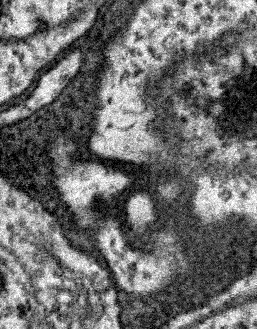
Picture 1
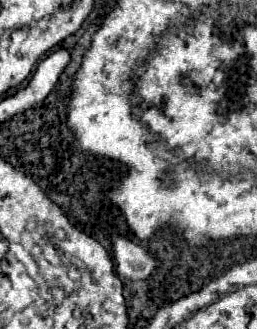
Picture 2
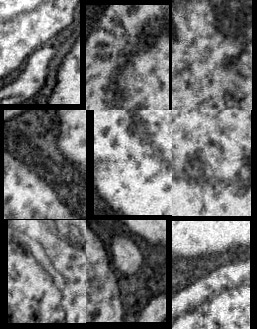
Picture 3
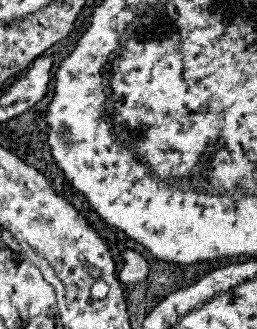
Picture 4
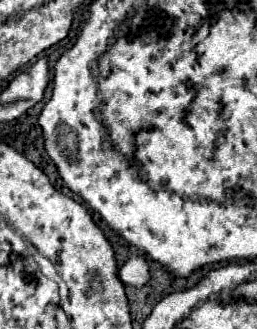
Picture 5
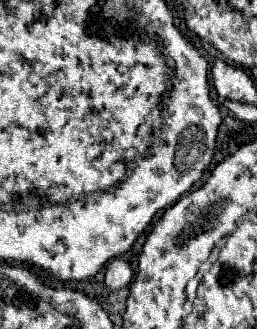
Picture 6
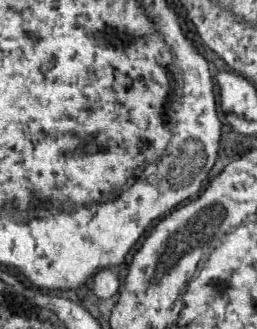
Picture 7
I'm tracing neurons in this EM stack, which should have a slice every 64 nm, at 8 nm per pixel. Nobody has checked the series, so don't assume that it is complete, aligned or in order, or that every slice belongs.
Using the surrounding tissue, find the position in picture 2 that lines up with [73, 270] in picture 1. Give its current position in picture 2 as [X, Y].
[75, 262]

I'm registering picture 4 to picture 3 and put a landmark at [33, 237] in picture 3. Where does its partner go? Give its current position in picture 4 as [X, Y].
[25, 243]

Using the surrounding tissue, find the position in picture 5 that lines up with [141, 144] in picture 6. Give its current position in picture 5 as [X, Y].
[115, 144]

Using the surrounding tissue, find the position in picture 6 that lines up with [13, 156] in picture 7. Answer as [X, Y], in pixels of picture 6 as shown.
[16, 154]

